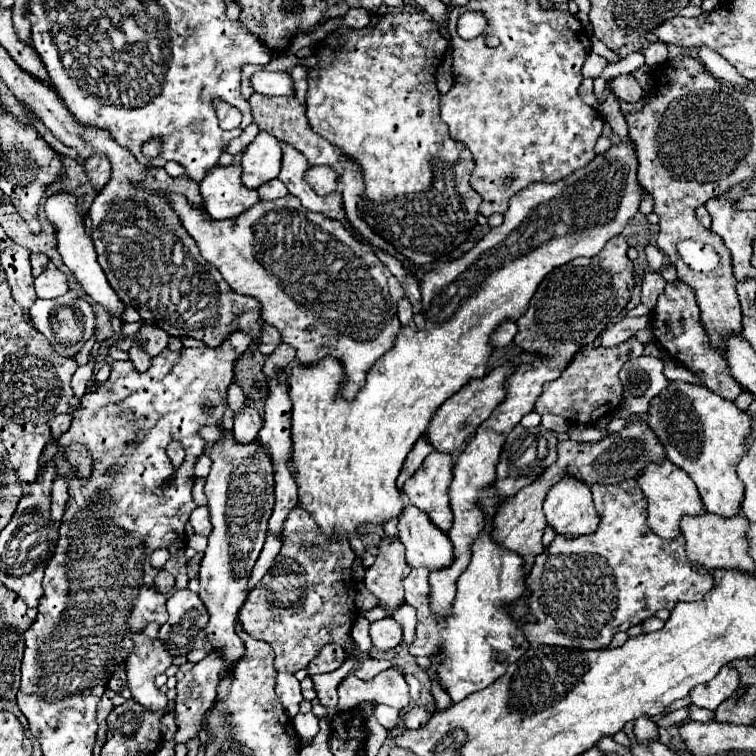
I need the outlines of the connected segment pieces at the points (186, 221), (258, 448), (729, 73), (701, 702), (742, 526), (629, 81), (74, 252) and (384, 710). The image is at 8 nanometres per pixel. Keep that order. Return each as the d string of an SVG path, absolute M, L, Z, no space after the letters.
M169 195L169 203L179 215L187 233L197 241L203 259L217 267L229 287L241 295L251 295L261 303L265 323L279 329L283 343L295 347L301 365L317 365L325 357L341 363L345 379L339 387L339 397L353 401L373 363L393 349L401 323L397 319L397 303L405 297L401 283L377 259L371 247L357 241L351 229L327 215L309 211L295 195L285 195L275 201L261 201L243 215L215 221L209 215L193 209L183 195Z
M221 427L221 439L211 445L211 471L205 479L207 507L211 513L213 531L205 557L199 565L199 597L209 611L209 623L205 627L207 641L213 649L223 653L225 667L229 671L235 661L245 653L241 639L235 633L235 621L241 605L247 599L247 577L263 549L267 535L267 521L273 511L273 461L269 451L259 443L237 443L233 431Z
M699 49L699 57L703 57L703 65L711 71L711 75L715 79L721 79L721 81L727 81L727 83L733 83L737 87L749 87L751 81L741 77L729 63L725 63L725 59L721 55L717 55L715 51L711 49Z
M723 665L709 683L693 687L689 697L691 697L691 703L697 707L717 709L719 703L723 703L725 699L729 699L729 695L733 695L733 691L737 691L737 685L739 685L737 669Z
M703 513L703 515L685 515L681 519L681 533L687 539L687 557L693 563L703 565L705 569L717 569L717 567L727 567L727 569L741 569L741 571L755 571L753 559L749 557L749 541L747 541L747 527L749 521L743 513L737 513L733 517L721 517L713 513Z
M619 75L615 79L609 81L609 87L613 89L613 93L621 99L621 101L629 101L635 103L643 97L643 91L639 87L639 83L631 77L631 75Z
M61 191L53 197L49 197L45 201L45 217L49 219L49 223L55 227L55 239L57 239L57 251L63 257L63 263L69 267L69 271L75 275L77 283L81 285L81 289L99 305L105 307L105 311L111 317L123 319L125 313L125 303L121 303L121 299L117 299L117 293L113 291L113 287L109 287L109 281L105 279L105 273L101 271L101 265L97 263L97 251L93 247L93 239L87 233L85 227L85 217L77 211L77 197Z
M377 705L375 707L375 713L373 713L373 717L377 719L377 723L379 725L383 725L385 729L395 729L397 725L399 725L399 717L401 717L401 713L399 711L395 711L395 709L391 709L391 707L385 707L385 705Z

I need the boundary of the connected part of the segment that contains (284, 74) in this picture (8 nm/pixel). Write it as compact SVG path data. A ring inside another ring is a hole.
M259 71L251 77L253 91L263 95L281 95L293 97L295 95L295 81L289 71Z

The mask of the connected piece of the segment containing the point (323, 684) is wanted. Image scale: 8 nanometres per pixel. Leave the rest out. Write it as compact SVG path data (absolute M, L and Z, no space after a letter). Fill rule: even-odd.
M347 659L343 663L341 669L333 671L333 673L321 673L321 675L313 675L313 683L315 683L315 689L317 689L317 697L319 697L319 703L327 709L327 721L333 723L335 715L339 715L339 709L337 709L337 685L347 677L347 673L353 669L353 661Z

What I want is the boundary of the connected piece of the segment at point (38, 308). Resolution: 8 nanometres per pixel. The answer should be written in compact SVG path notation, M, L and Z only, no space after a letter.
M67 291L65 295L61 295L57 299L49 299L49 301L37 299L33 303L29 315L35 323L35 329L39 333L43 333L49 339L49 343L53 345L53 349L63 357L73 357L95 331L93 309L77 291Z

